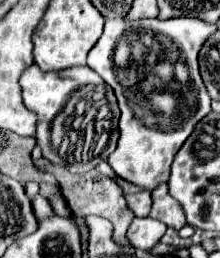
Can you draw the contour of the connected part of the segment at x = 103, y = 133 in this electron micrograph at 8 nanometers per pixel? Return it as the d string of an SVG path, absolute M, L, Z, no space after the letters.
M36 64L20 76L24 106L38 116L36 140L42 156L68 166L72 174L96 168L118 144L120 110L110 86L88 66L72 66L58 72L42 72Z

